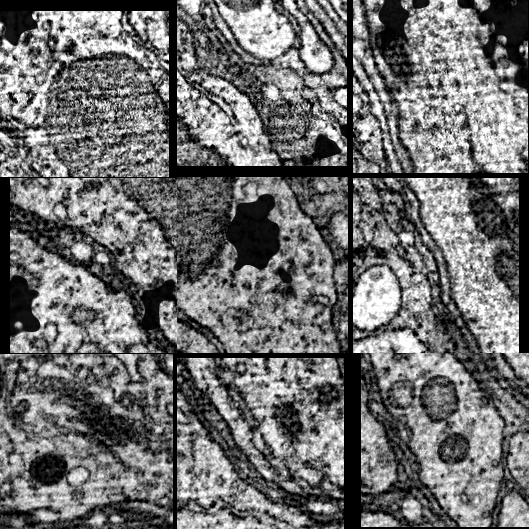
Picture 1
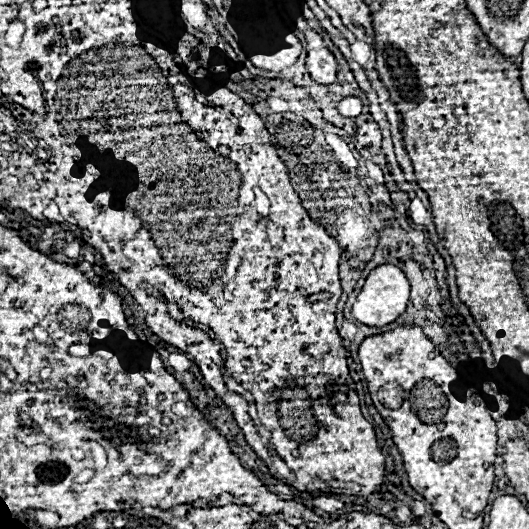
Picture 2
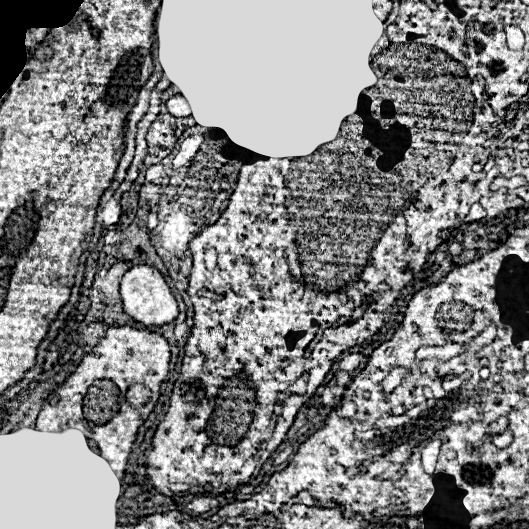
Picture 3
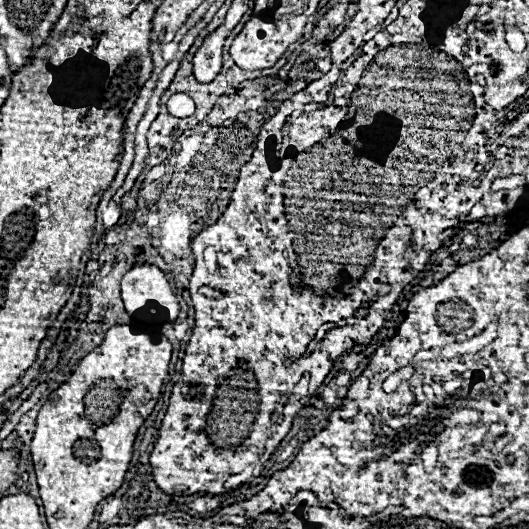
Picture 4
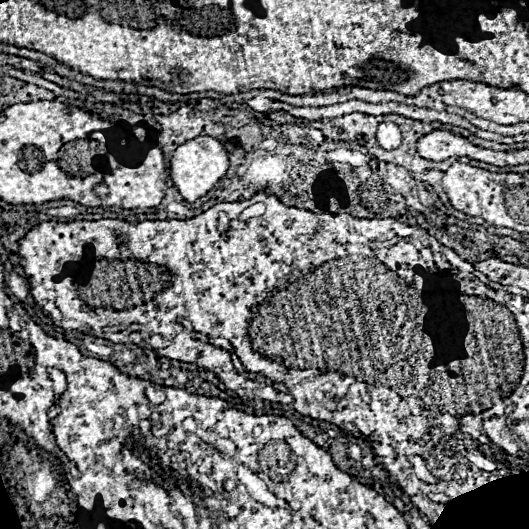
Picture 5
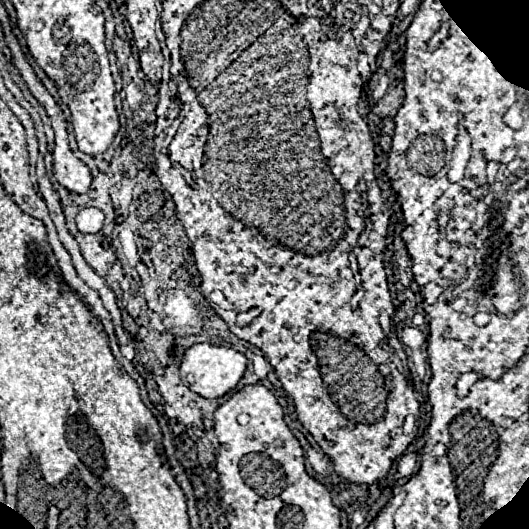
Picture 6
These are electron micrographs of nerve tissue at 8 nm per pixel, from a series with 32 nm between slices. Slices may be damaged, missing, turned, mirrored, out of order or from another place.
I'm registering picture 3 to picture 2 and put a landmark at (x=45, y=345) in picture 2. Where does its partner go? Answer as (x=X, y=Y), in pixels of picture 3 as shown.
(x=483, y=345)

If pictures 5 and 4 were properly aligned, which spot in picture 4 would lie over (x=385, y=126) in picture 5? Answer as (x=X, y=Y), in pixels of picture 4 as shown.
(x=172, y=104)

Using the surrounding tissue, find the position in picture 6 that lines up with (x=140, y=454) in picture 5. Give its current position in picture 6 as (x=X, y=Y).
(x=489, y=277)

